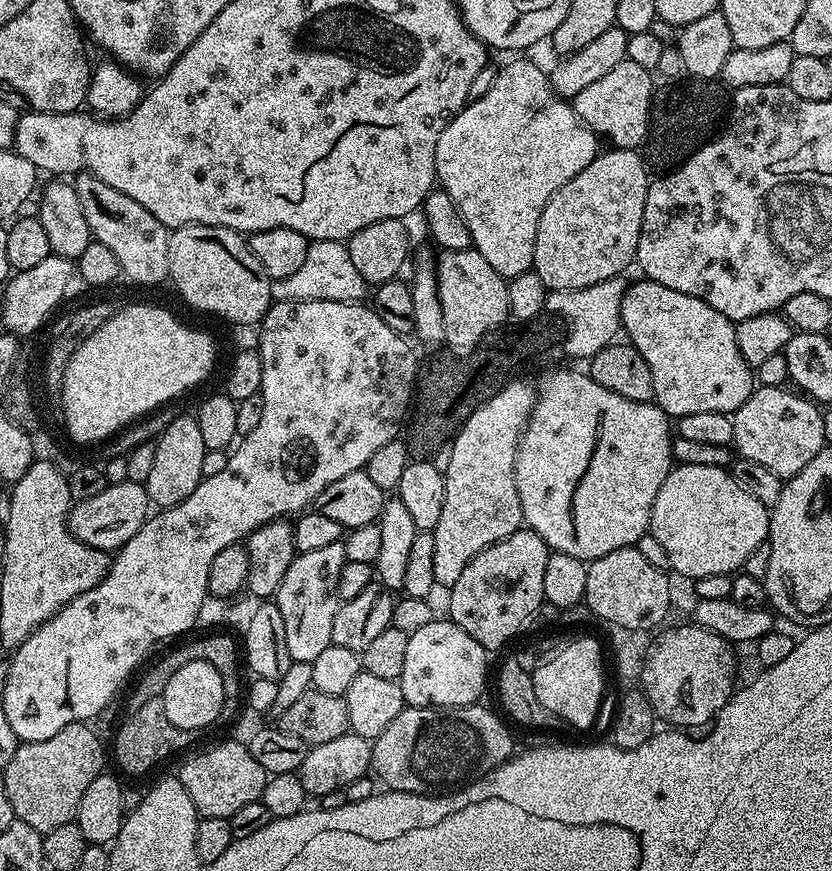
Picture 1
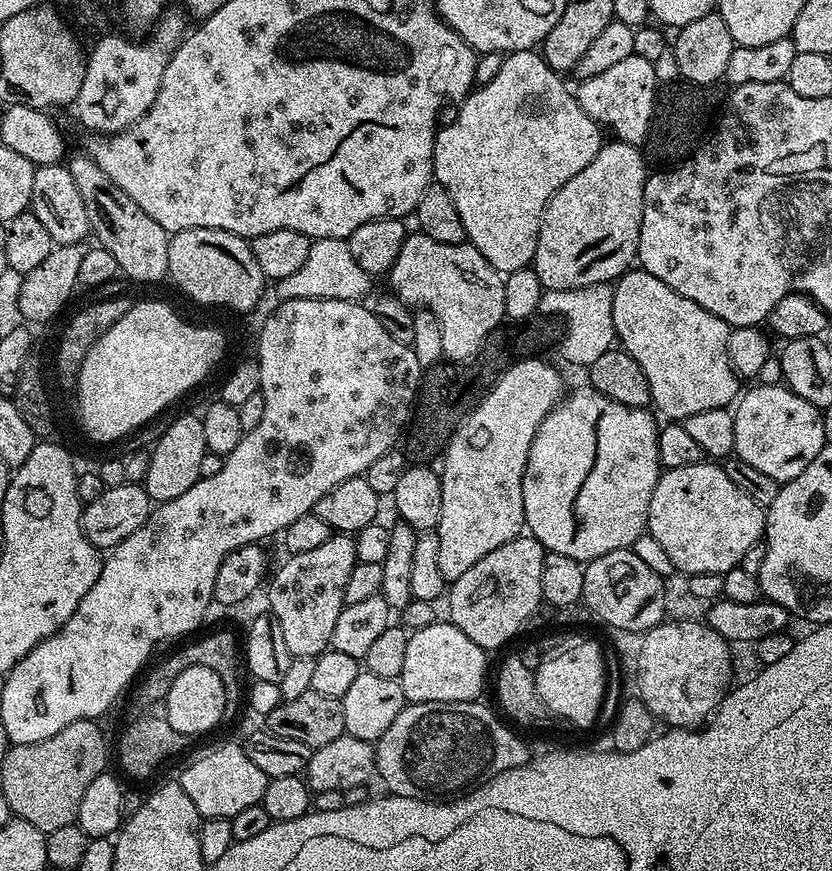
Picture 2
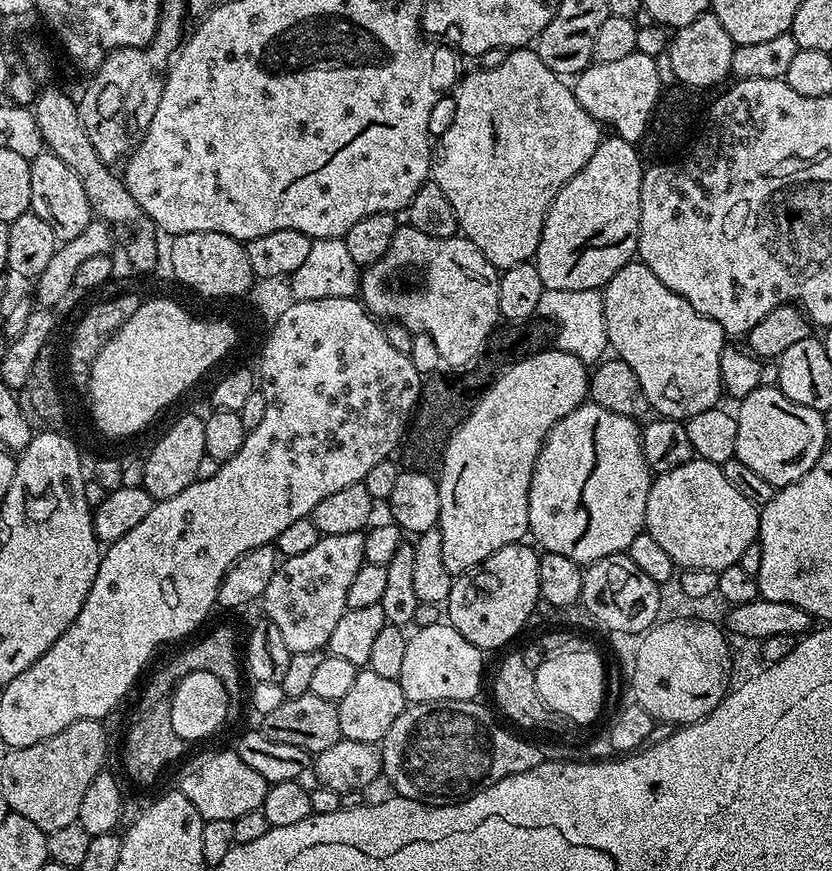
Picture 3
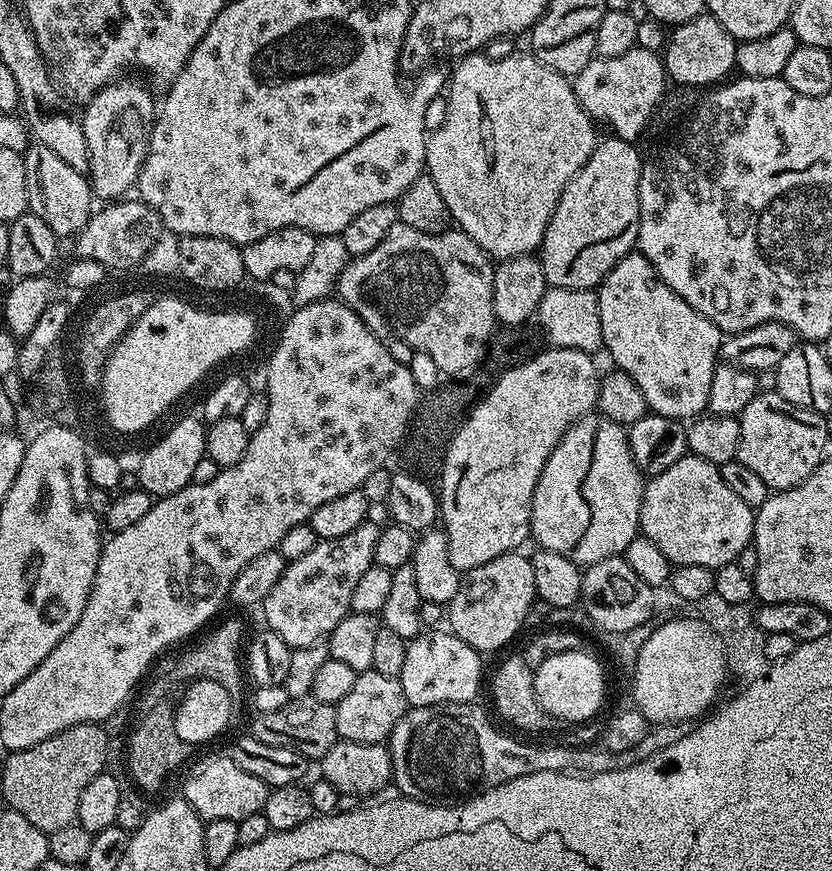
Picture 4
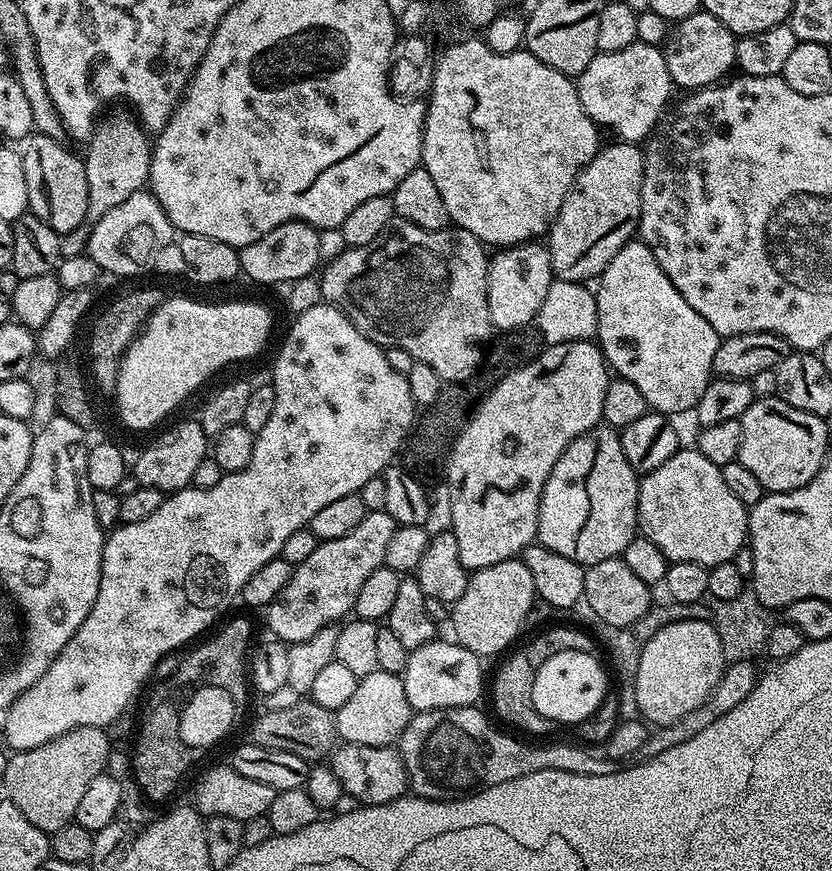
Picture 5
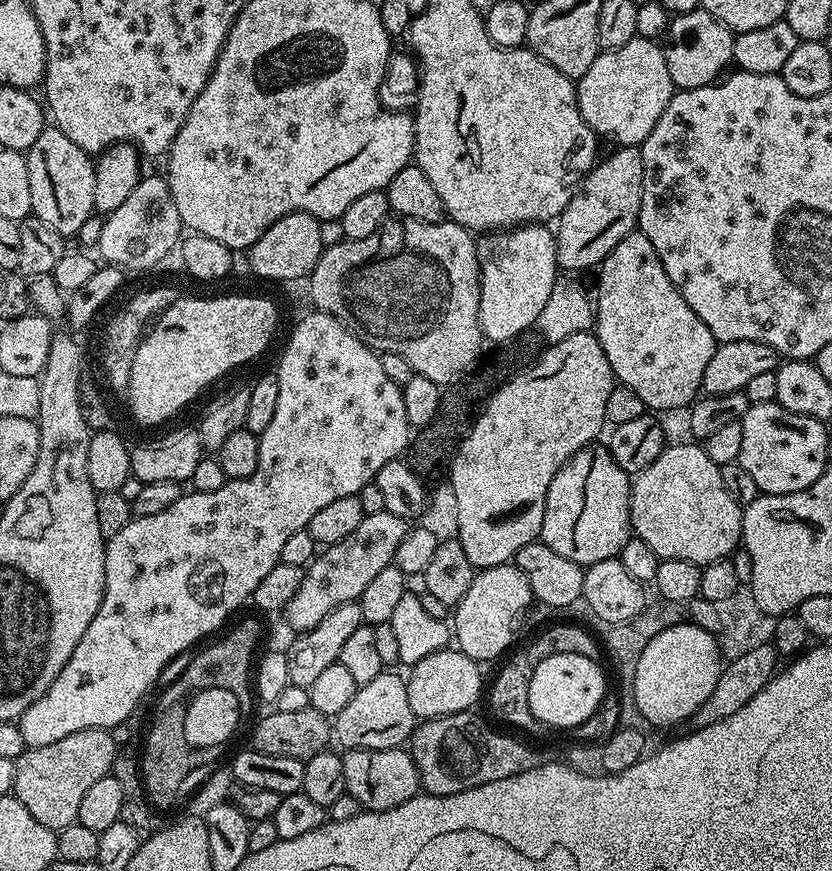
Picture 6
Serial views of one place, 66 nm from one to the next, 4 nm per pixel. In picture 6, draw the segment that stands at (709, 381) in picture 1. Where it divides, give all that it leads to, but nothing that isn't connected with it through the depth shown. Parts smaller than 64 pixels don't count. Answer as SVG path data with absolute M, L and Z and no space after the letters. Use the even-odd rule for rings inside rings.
M637 230L622 238L599 265L599 272L596 292L594 288L594 334L606 350L613 377L634 390L645 409L687 409L701 391L706 366L718 342L702 318L686 306L686 298L678 294L674 282L666 278L666 270L644 232Z

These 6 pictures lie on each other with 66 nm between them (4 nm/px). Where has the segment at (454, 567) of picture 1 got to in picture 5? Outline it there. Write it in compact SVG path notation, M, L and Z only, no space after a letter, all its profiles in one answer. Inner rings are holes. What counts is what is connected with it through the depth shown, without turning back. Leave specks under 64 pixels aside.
M579 340L578 342L564 342L562 348L552 344L547 345L538 359L523 367L523 372L513 371L495 381L496 394L490 400L482 400L484 408L481 408L479 416L473 421L468 432L464 433L464 439L460 440L459 447L456 448L455 455L452 456L453 505L451 511L453 524L451 531L454 538L458 538L458 558L462 558L464 568L475 570L519 557L524 549L537 539L538 510L540 509L542 490L546 486L546 478L550 478L550 470L554 470L554 462L558 462L558 458L562 458L566 446L570 446L570 442L574 442L578 437L585 436L591 428L597 427L603 421L602 406L606 402L609 379L610 369L604 358L604 353L600 350L599 343L592 340Z

